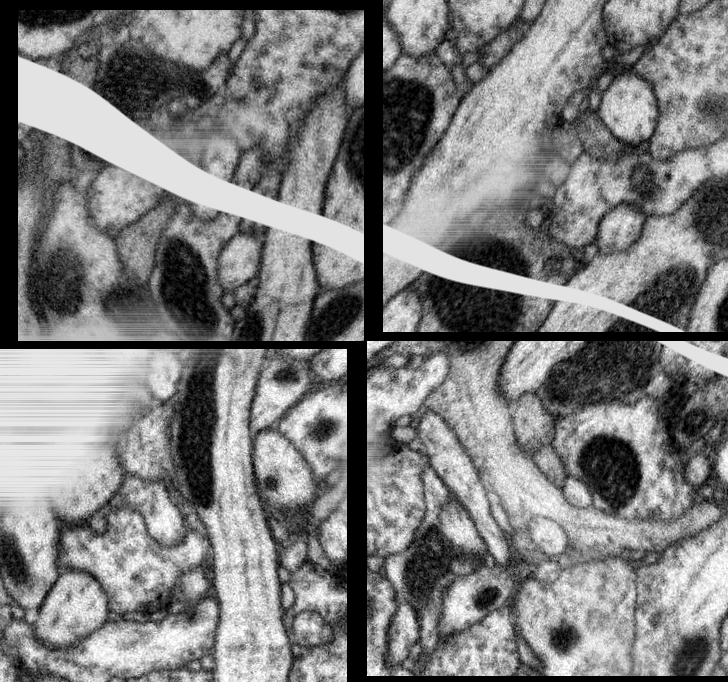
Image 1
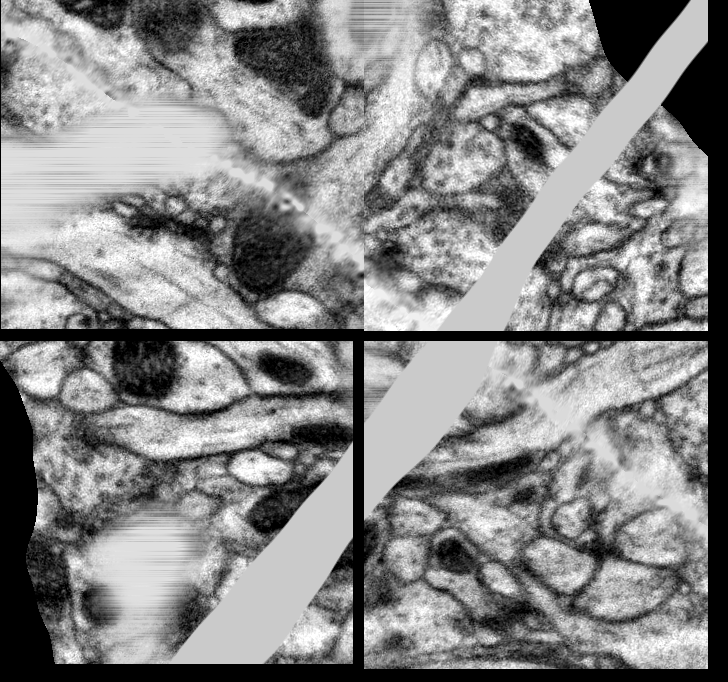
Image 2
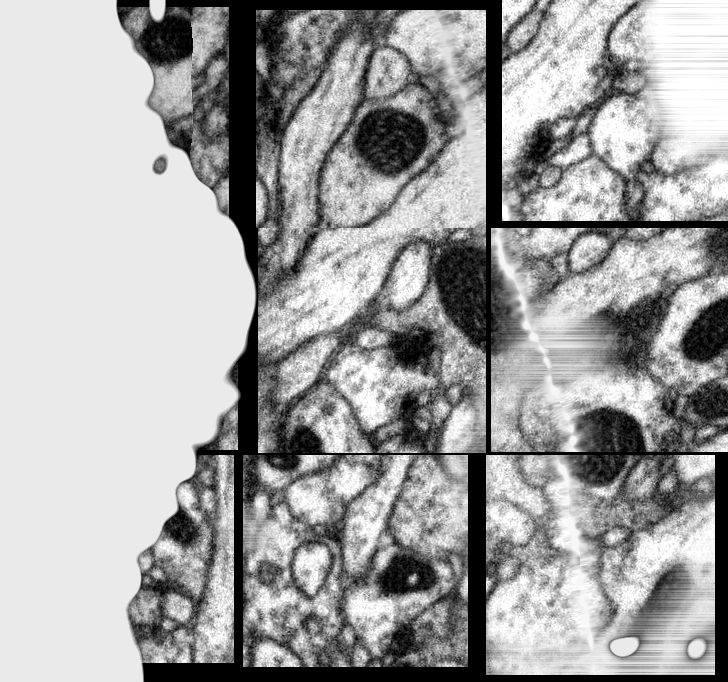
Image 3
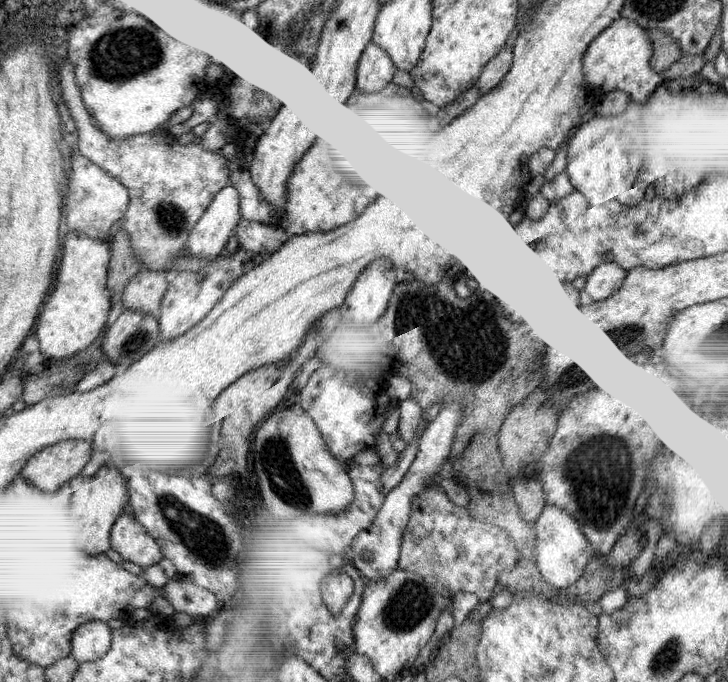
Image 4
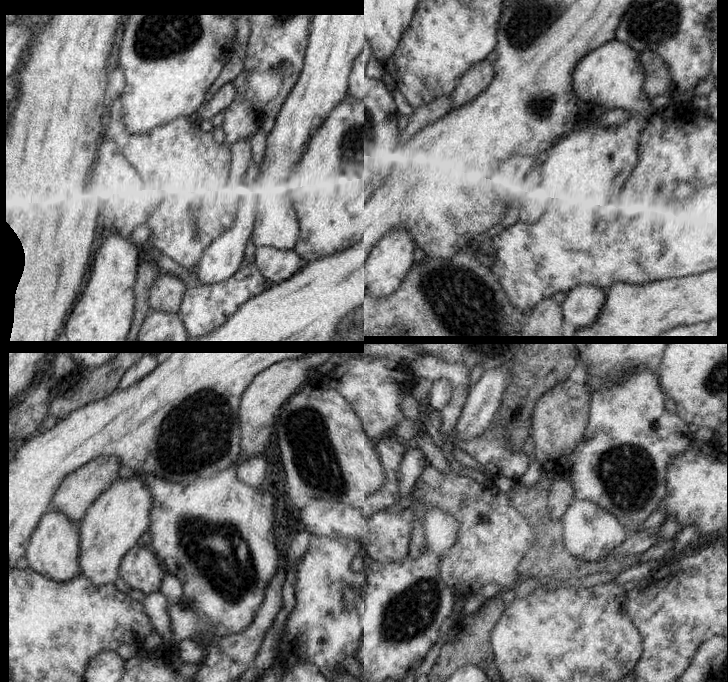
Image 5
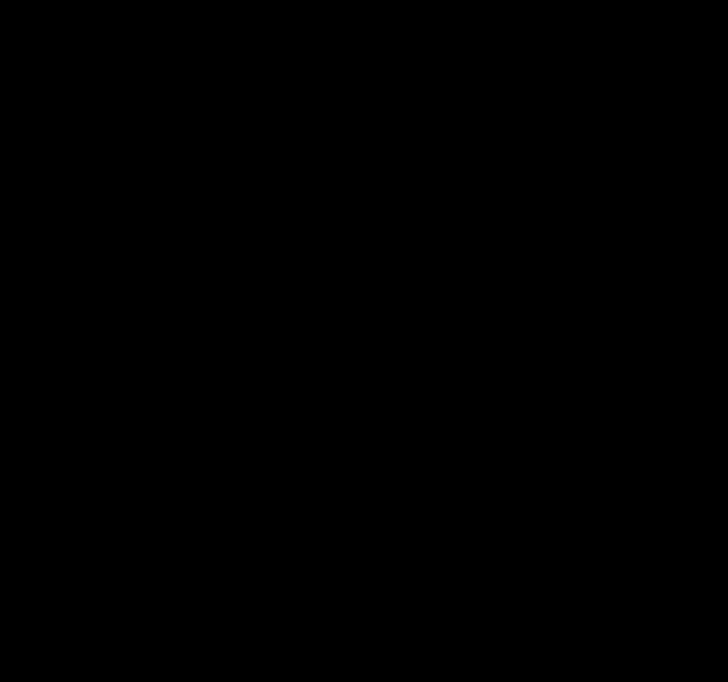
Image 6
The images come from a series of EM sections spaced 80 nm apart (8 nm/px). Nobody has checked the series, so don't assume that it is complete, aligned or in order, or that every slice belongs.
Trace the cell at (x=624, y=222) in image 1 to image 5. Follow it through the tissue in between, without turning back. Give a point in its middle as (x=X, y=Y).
(x=582, y=306)

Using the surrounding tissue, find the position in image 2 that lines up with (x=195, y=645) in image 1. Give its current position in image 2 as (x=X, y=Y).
(x=640, y=415)

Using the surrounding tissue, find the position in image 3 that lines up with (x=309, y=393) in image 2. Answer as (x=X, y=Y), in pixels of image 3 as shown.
(x=312, y=277)

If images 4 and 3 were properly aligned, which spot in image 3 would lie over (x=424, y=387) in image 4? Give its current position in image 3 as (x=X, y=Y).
(x=451, y=354)

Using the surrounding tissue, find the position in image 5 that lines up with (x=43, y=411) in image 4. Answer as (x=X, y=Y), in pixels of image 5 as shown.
(x=82, y=425)

